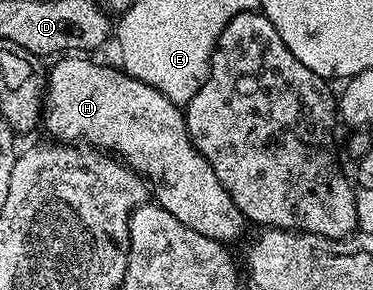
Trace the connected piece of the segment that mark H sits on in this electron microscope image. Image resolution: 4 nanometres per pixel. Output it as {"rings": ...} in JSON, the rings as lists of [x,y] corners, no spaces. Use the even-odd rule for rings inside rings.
{"rings":[[[63,55],[56,60],[59,62],[52,69],[50,66],[41,114],[42,128],[47,128],[55,136],[52,138],[56,142],[86,143],[108,155],[114,155],[128,169],[134,169],[149,182],[154,200],[162,209],[169,211],[173,219],[181,219],[181,223],[197,231],[197,235],[205,235],[220,243],[237,240],[242,235],[243,228],[248,228],[249,222],[237,203],[233,203],[229,191],[221,187],[221,179],[217,179],[211,164],[191,142],[184,110],[174,105],[155,86],[143,83],[141,79],[133,79],[114,64],[98,65],[87,57],[90,56]]]}

